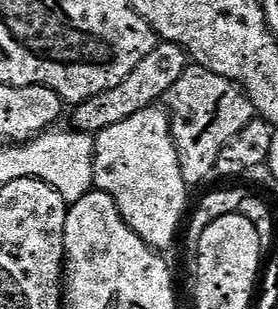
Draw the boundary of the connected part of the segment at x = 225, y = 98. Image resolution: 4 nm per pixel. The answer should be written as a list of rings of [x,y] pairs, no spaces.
[[[197,67],[186,68],[184,75],[172,83],[164,105],[170,114],[170,131],[180,159],[180,171],[190,187],[212,177],[220,151],[256,117],[254,104],[235,81]]]

